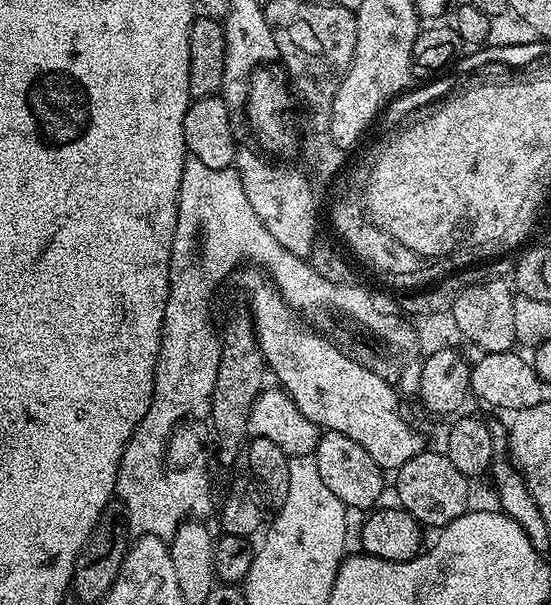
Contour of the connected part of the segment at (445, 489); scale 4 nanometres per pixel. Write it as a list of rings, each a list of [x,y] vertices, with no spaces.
[[[426,449],[408,461],[395,472],[397,479],[397,499],[396,502],[405,511],[415,517],[422,528],[440,529],[445,527],[455,517],[464,515],[470,510],[469,503],[469,483],[470,480],[440,450],[432,451]]]

